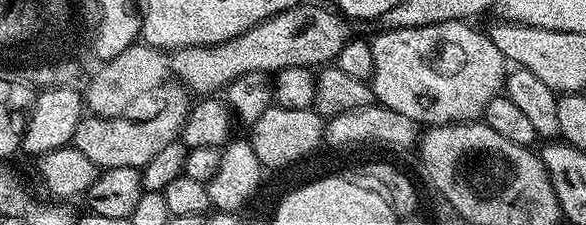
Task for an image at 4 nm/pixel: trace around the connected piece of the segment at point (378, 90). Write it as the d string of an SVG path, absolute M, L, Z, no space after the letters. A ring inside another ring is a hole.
M450 21L449 23L433 23L429 27L405 27L404 29L383 29L379 31L379 34L375 38L371 37L369 41L372 51L372 73L369 84L374 100L401 115L406 115L408 119L413 119L423 127L466 123L482 118L485 107L489 107L489 103L494 97L500 96L501 90L504 88L505 62L501 51L497 51L497 47L493 47L493 43L488 39L486 32L482 28L474 29L473 26L474 24L465 21Z

